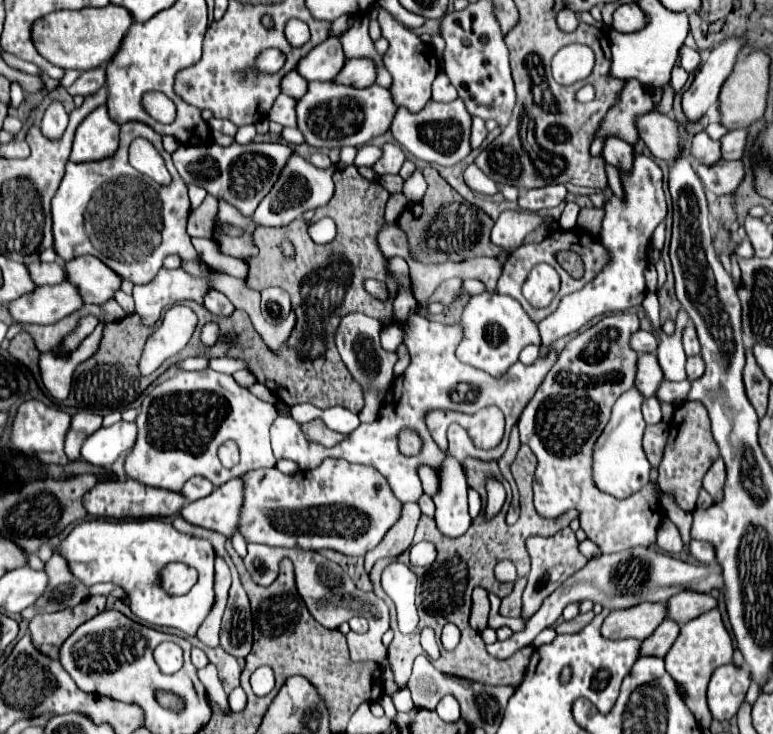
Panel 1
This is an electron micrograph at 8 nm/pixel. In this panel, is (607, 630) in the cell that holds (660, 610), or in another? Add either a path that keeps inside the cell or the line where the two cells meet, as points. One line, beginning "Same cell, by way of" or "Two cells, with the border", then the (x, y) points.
Same cell, by way of (634, 618)

